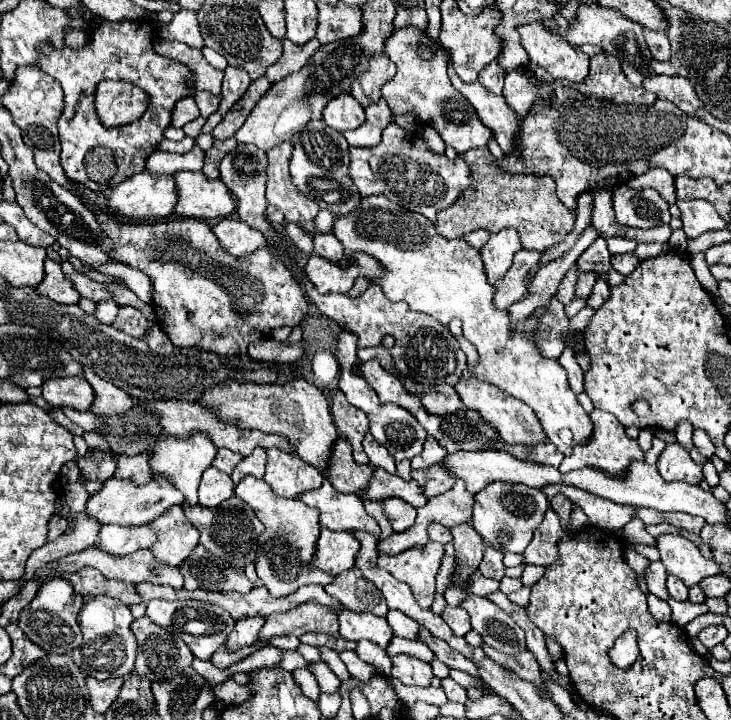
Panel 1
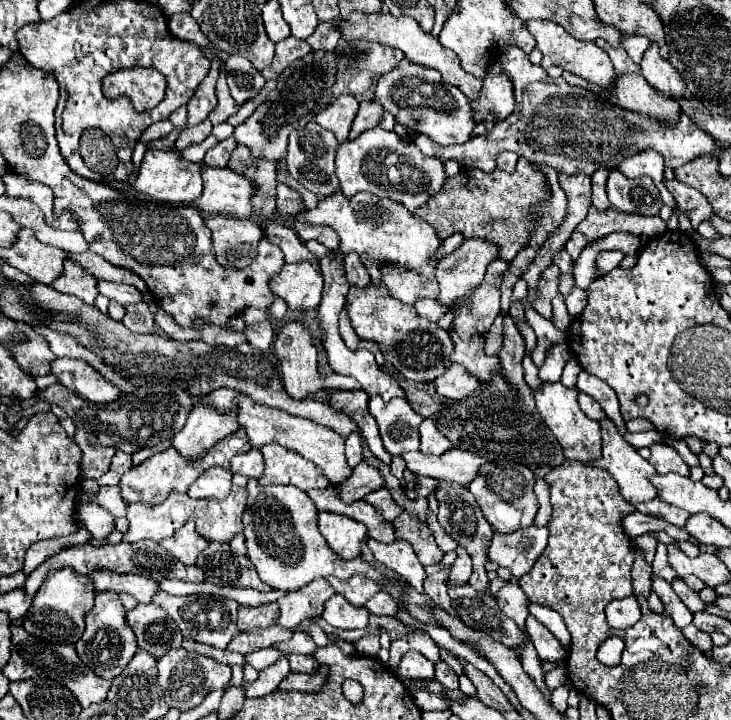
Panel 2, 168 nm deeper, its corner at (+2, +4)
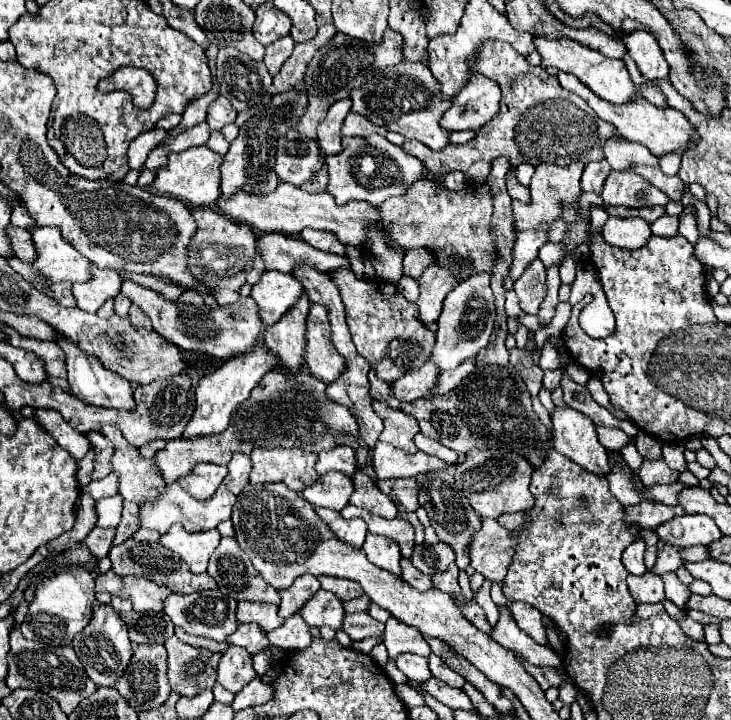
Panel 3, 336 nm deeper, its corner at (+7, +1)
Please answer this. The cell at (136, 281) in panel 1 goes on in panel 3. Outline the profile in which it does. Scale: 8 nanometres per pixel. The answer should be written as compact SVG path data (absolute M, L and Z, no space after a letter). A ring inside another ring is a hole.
M18 203L18 205L12 209L12 225L22 227L22 229L28 229L28 227L34 225L28 209L26 209L22 203Z

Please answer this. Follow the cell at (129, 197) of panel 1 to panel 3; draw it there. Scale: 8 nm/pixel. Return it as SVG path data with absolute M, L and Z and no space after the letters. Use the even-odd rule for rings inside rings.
M190 147L182 153L168 153L168 163L160 169L156 169L156 177L152 187L160 195L174 197L182 203L190 203L192 207L204 207L204 205L214 205L218 195L220 195L220 171L218 167L222 165L222 155L210 151L208 147Z

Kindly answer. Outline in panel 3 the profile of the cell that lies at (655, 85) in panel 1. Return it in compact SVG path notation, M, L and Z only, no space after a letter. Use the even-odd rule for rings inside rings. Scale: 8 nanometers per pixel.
M646 31L630 33L626 37L626 49L646 79L650 81L668 79L668 63L662 57L662 51L656 45L652 33Z

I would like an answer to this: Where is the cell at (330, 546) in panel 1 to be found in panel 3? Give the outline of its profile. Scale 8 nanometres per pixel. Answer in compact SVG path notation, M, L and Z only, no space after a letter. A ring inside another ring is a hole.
M316 507L314 509L318 513L318 517L328 523L330 531L342 541L346 543L348 547L354 547L354 549L360 549L362 543L364 543L364 537L366 537L366 523L362 519L352 519L352 521L346 521L338 511L332 511L332 509L324 509L324 507Z

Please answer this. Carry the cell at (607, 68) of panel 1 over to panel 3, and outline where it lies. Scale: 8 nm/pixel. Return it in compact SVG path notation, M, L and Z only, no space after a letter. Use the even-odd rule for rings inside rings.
M640 93L632 99L632 103L624 103L624 105L616 105L616 107L614 105L608 107L608 103L606 103L606 107L594 107L594 109L598 111L598 115L602 119L606 119L608 123L612 123L616 127L618 135L622 135L628 141L646 145L656 157L678 151L678 149L686 149L694 137L692 125L680 111L676 111L672 107L656 107L650 101L646 101Z

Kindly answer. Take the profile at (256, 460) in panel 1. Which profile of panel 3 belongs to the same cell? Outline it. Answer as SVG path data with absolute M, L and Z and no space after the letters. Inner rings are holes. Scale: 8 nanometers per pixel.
M234 453L232 455L232 461L228 463L228 475L224 479L224 485L234 493L238 495L244 485L248 483L248 475L250 475L250 469L252 469L252 461L250 461L250 455L244 455L244 453Z

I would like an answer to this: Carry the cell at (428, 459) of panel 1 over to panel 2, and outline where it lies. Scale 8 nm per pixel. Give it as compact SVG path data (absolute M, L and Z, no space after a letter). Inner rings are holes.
M431 420L421 422L419 438L421 438L421 452L427 452L427 454L439 456L439 454L447 452L449 448L453 448L449 444L449 440L441 432L437 432L437 428L435 428L435 424Z

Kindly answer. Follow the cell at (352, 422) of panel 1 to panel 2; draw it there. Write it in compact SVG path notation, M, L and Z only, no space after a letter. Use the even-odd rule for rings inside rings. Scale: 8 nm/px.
M351 434L351 436L345 440L345 456L347 456L347 464L349 464L351 468L363 460L359 434Z

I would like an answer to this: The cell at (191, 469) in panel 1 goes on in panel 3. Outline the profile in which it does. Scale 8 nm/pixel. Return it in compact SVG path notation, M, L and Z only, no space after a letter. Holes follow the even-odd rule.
M260 341L252 351L238 355L238 357L232 357L226 363L222 363L220 367L212 369L204 379L200 379L200 383L196 387L196 409L194 409L194 415L188 421L182 437L192 439L198 435L224 433L236 407L250 397L250 391L258 385L258 381L270 369L274 369L274 365L278 365L278 359L272 355L272 351L268 351L264 347L264 341Z

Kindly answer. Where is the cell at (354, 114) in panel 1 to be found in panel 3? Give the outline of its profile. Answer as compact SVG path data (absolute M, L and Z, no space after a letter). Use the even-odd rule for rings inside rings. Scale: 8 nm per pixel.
M350 99L336 101L328 109L326 119L318 125L318 143L320 143L320 147L326 155L340 153L340 149L342 149L342 145L340 145L340 125L342 125L344 117L348 115L350 107L352 107Z

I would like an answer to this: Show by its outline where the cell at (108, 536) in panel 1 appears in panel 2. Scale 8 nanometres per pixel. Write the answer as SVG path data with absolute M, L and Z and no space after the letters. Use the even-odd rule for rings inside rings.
M233 486L229 496L225 500L193 500L187 494L173 492L173 496L167 496L161 504L149 508L149 504L131 504L127 510L127 520L129 520L129 530L123 534L123 542L137 542L137 540L155 540L161 542L163 538L172 537L177 528L181 528L187 520L193 520L197 526L197 532L205 536L207 540L217 540L217 542L229 542L237 532L243 530L241 516L245 512L245 500L247 500L247 490Z

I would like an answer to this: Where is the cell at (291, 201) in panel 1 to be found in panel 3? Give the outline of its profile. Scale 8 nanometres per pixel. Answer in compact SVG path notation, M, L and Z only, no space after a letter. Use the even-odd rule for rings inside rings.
M304 229L300 233L300 239L306 241L308 245L324 251L324 253L334 253L334 255L344 255L344 245L336 239L336 235L326 233L326 231L316 231L316 229Z

